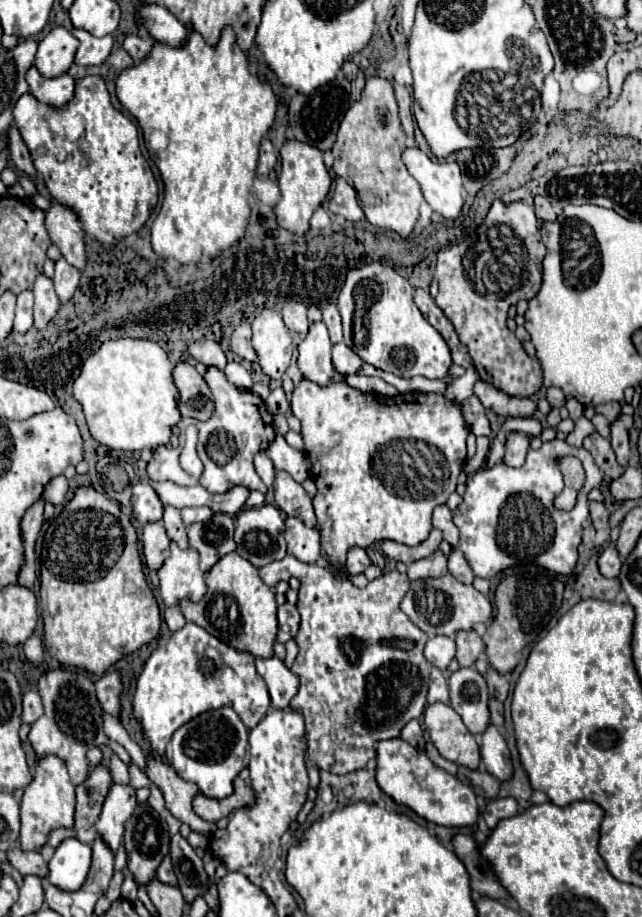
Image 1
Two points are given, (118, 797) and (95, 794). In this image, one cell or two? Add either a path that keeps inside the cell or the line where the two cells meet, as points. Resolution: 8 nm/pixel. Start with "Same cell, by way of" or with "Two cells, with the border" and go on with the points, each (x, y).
Two cells, with the border (99, 837), (96, 824), (99, 820), (99, 817), (101, 816), (102, 808), (106, 801), (106, 796), (109, 794), (110, 788), (113, 786), (114, 782)

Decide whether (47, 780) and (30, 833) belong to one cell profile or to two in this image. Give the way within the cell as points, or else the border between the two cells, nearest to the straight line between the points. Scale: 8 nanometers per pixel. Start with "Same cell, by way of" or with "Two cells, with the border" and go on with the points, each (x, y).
Same cell, by way of (43, 792), (25, 816)

